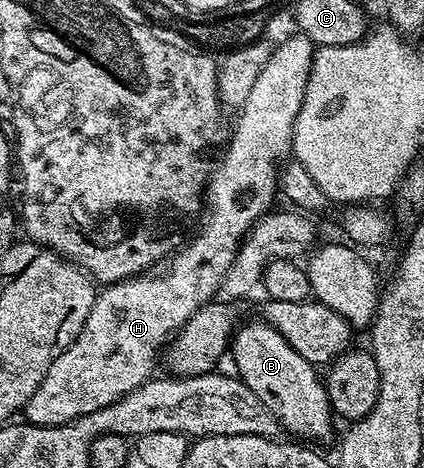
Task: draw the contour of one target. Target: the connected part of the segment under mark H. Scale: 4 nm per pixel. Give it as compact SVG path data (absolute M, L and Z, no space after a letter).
M299 34L288 36L280 45L277 43L273 47L270 58L266 66L262 66L246 102L235 113L236 125L232 128L232 141L224 152L224 161L217 166L216 172L214 168L207 181L206 207L199 217L200 229L197 230L196 237L192 241L189 239L163 265L164 272L149 270L141 275L131 276L129 280L119 280L116 284L107 285L97 295L78 338L74 338L72 345L58 358L54 358L54 366L50 366L50 370L46 370L46 378L42 378L42 386L38 386L38 390L34 390L34 398L26 402L22 416L27 423L58 426L77 420L118 402L118 398L130 394L147 380L153 379L156 355L159 352L161 355L162 349L180 331L180 327L203 304L209 303L219 293L220 283L224 281L224 276L234 262L240 241L258 221L268 215L273 207L272 199L277 199L278 169L285 157L292 152L292 135L306 94L313 55L314 46L310 38Z

